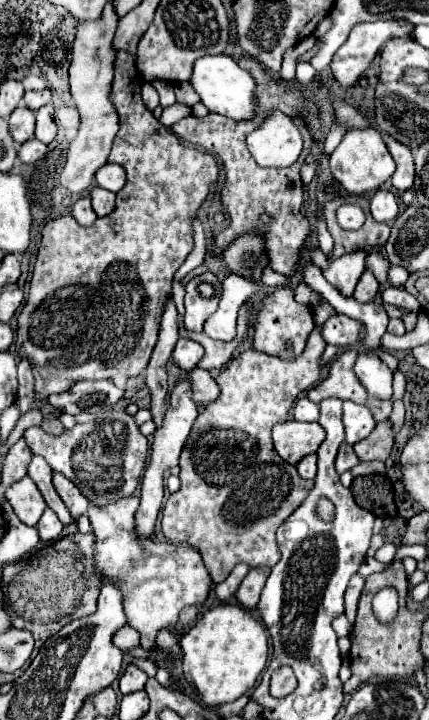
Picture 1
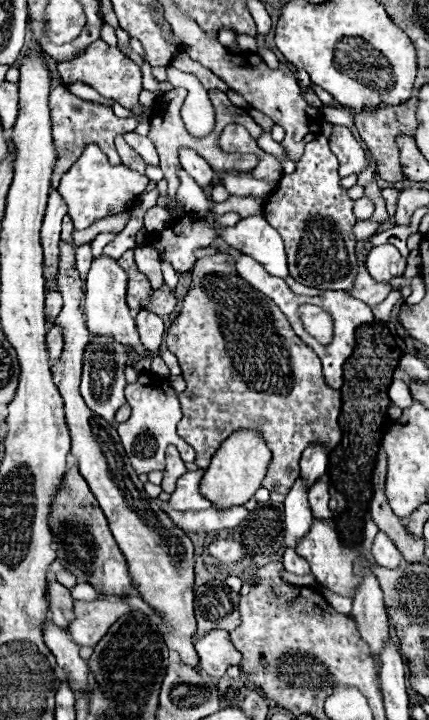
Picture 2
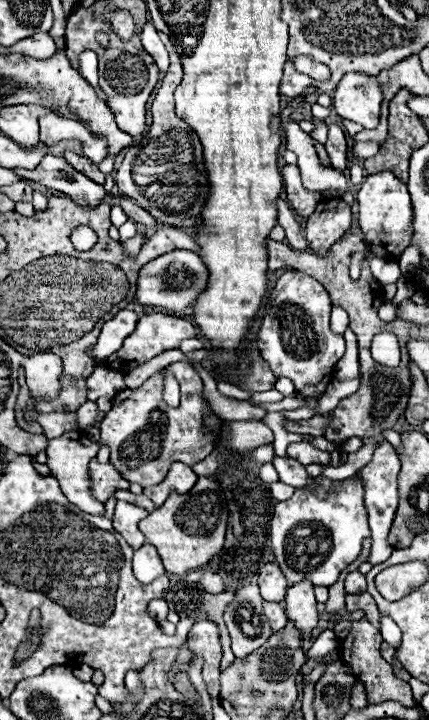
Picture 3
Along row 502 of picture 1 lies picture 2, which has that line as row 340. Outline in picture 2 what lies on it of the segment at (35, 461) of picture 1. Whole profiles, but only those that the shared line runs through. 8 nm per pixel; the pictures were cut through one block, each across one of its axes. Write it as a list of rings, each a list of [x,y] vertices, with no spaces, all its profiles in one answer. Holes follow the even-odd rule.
[[[52,326],[46,334],[46,344],[48,344],[48,354],[52,360],[58,360],[64,348],[64,336],[62,336],[62,328],[60,326]]]

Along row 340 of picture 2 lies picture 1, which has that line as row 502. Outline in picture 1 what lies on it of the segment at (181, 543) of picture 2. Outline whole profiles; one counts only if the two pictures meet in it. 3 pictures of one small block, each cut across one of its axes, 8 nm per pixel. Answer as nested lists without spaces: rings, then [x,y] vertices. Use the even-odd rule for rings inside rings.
[[[54,474],[54,486],[56,486],[56,492],[60,494],[60,498],[64,500],[66,508],[70,510],[70,516],[76,520],[78,516],[86,514],[86,508],[88,508],[88,500],[80,494],[80,490],[68,480],[64,478],[62,474]]]

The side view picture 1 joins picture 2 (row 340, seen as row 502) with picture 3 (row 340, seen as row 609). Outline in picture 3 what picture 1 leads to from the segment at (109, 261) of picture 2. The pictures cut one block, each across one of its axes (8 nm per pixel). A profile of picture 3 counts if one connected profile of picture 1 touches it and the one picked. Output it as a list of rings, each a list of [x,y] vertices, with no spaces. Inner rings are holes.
[[[150,312],[150,314],[144,314],[138,320],[136,330],[124,340],[124,344],[122,344],[122,348],[118,352],[114,352],[112,356],[108,356],[104,360],[104,366],[108,366],[110,370],[118,370],[118,372],[130,372],[132,368],[144,364],[146,360],[158,356],[164,350],[180,348],[182,340],[196,338],[196,336],[198,336],[196,328],[188,320],[182,320],[182,318],[176,318],[176,316],[168,316],[168,314],[160,314],[160,312]]]

